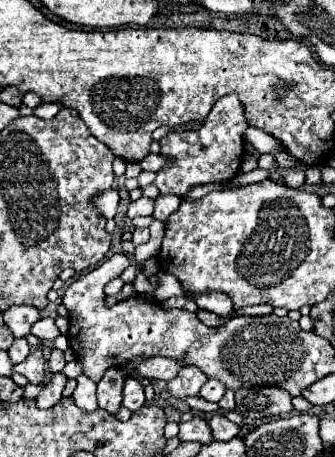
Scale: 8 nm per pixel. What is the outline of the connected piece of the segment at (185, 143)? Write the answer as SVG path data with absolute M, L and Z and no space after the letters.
M237 95L221 97L213 111L209 113L207 121L197 131L171 131L163 137L161 155L169 157L171 163L157 173L155 185L159 187L161 195L179 195L185 197L187 191L195 185L205 183L221 183L233 179L241 161L243 161L243 131L247 129L247 121L243 115L243 107Z

